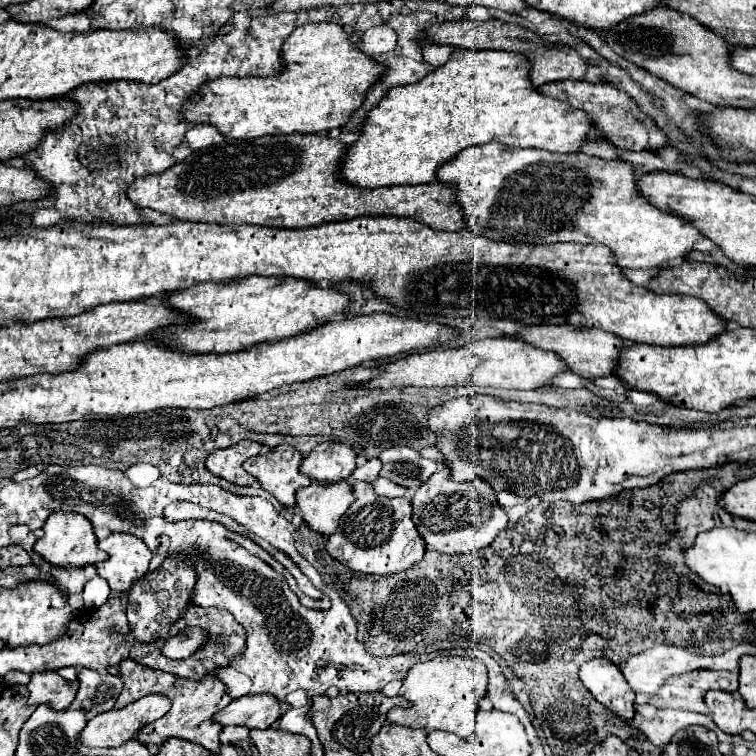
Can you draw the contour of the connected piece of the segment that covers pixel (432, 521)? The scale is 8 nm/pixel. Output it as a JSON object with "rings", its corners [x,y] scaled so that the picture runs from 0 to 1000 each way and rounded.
{"rings":[[[595,622],[574,624],[571,632],[550,648],[545,669],[545,688],[561,712],[563,725],[585,733],[632,730],[646,722],[672,693],[672,683],[656,664],[656,653],[643,635],[627,632],[622,638],[601,638],[595,632]]]}

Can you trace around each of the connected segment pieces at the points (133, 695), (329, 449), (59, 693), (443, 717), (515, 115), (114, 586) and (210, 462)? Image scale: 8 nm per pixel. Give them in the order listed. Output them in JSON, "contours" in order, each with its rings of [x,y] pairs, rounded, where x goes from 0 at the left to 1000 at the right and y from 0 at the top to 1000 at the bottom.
{"contours":[[[[164,873],[159,878],[159,897],[164,899],[164,913],[161,913],[159,923],[153,926],[153,934],[167,934],[169,929],[177,929],[193,918],[214,918],[228,926],[228,937],[212,952],[193,958],[183,968],[185,981],[212,987],[220,976],[230,974],[230,976],[243,976],[249,981],[265,984],[272,992],[278,992],[280,997],[286,997],[286,992],[291,989],[288,971],[291,971],[294,960],[280,955],[280,947],[304,931],[304,921],[299,918],[299,907],[286,894],[270,894],[267,899],[249,899],[249,897],[238,897],[238,894],[230,894],[222,889],[193,884],[188,878],[175,876],[175,873]]],[[[429,585],[429,587],[418,590],[415,598],[402,603],[402,608],[397,614],[397,624],[402,630],[421,635],[426,640],[444,640],[444,638],[460,635],[468,619],[471,619],[471,598],[460,587],[450,587],[450,585]]],[[[53,889],[42,892],[37,913],[40,913],[37,931],[42,934],[63,931],[69,939],[87,939],[101,923],[103,902],[90,902],[79,897],[74,889]]],[[[579,868],[569,876],[550,878],[529,910],[529,921],[542,926],[545,934],[519,937],[513,942],[513,952],[537,963],[561,963],[563,968],[590,966],[603,974],[622,974],[627,966],[632,929],[643,921],[643,905],[643,881],[632,870]]],[[[601,66],[593,77],[593,82],[582,90],[577,90],[571,98],[563,98],[556,108],[550,111],[534,111],[534,114],[521,114],[511,122],[511,127],[487,148],[484,159],[476,164],[476,177],[474,183],[458,196],[458,204],[447,220],[450,225],[450,235],[458,243],[474,246],[474,249],[505,249],[505,246],[524,246],[524,243],[566,243],[574,241],[577,235],[577,222],[587,214],[601,209],[608,198],[619,196],[619,193],[632,193],[632,190],[646,190],[646,188],[661,188],[669,193],[683,193],[683,196],[714,196],[714,198],[725,198],[725,201],[741,201],[741,204],[751,204],[751,201],[765,201],[770,196],[770,190],[775,188],[775,177],[778,172],[783,172],[783,161],[778,161],[778,153],[767,146],[757,146],[757,140],[751,140],[749,135],[735,135],[733,130],[720,130],[701,108],[698,103],[701,98],[701,82],[690,74],[690,71],[672,71],[672,69],[659,69],[659,66]]],[[[146,706],[130,717],[130,725],[143,730],[143,741],[127,749],[130,762],[138,765],[148,783],[167,783],[175,770],[196,757],[201,730],[175,706]]],[[[320,582],[304,593],[296,595],[283,595],[275,608],[272,608],[272,619],[283,627],[291,630],[307,640],[315,643],[331,643],[336,638],[336,632],[320,619],[320,614],[333,606],[341,603],[344,598],[344,587],[333,585],[333,582]]]]}

